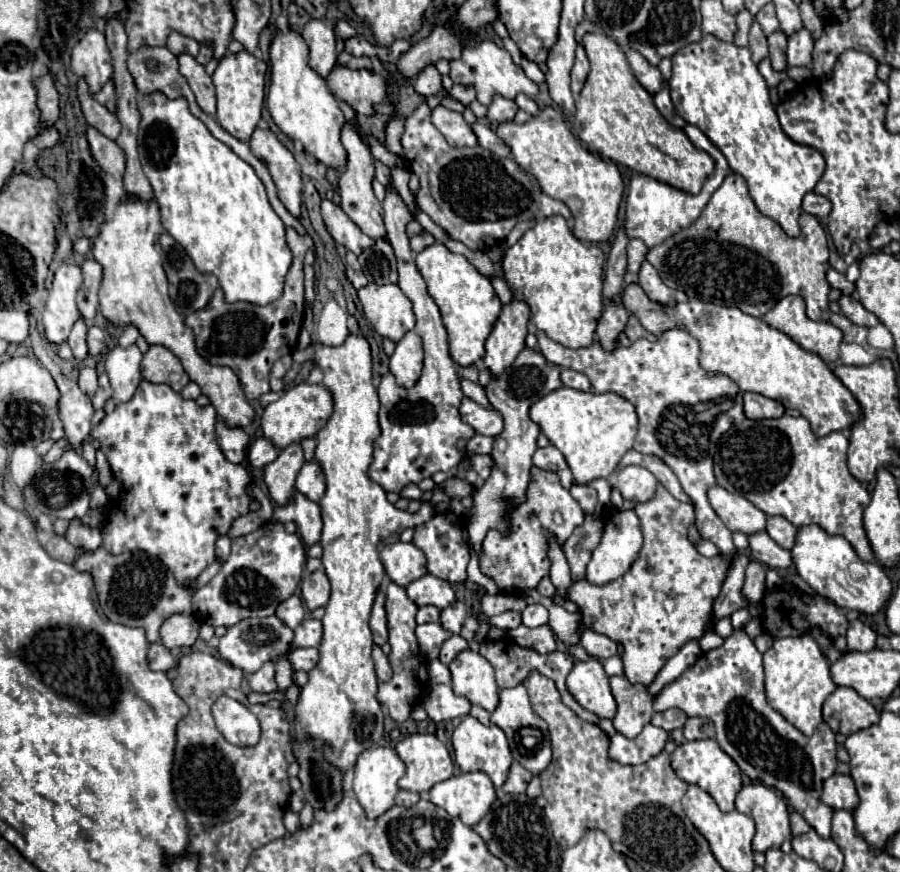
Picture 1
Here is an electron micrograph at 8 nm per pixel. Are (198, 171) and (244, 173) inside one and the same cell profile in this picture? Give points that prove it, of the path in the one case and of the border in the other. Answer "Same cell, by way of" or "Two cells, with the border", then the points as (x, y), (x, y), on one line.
Same cell, by way of (204, 178), (210, 187), (238, 188)

